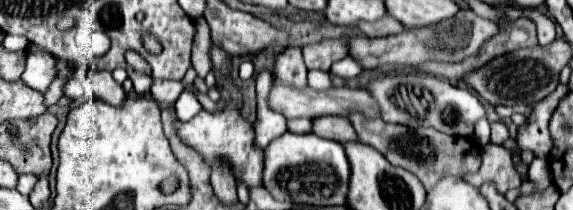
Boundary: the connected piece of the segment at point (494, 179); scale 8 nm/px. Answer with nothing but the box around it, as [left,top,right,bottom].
[465,144,521,194]

